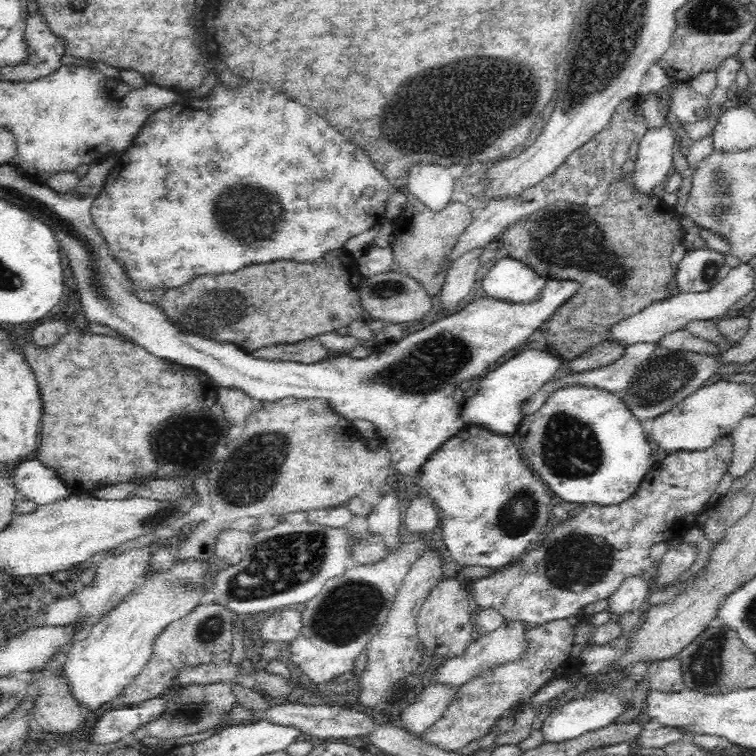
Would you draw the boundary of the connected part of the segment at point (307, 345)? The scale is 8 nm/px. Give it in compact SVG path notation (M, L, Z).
M316 337L301 340L294 344L261 348L253 352L254 358L269 361L296 361L304 364L317 363L328 358L329 349Z

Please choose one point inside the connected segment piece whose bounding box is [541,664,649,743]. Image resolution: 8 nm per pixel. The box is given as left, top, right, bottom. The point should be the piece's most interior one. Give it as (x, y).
(600, 708)

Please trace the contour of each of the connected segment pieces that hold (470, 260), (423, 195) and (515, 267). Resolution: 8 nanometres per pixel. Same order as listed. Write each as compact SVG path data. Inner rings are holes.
M474 250L464 254L462 258L451 262L446 268L444 274L444 282L442 288L438 292L438 302L440 302L440 310L448 310L452 306L458 306L462 302L462 298L468 296L468 292L474 286L476 280L476 272L478 272L478 257L484 250Z
M420 162L410 168L404 191L414 195L430 210L438 211L451 202L450 192L455 185L446 166Z
M500 258L483 278L488 297L510 304L534 303L542 294L546 279L522 261Z

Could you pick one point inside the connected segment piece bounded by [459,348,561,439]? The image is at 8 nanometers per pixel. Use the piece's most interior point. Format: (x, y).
(497, 406)

